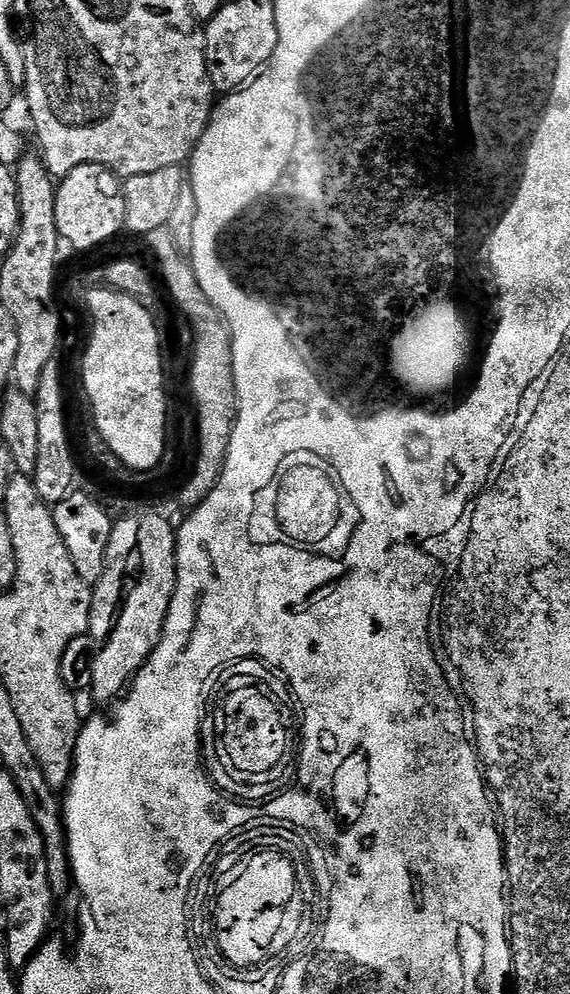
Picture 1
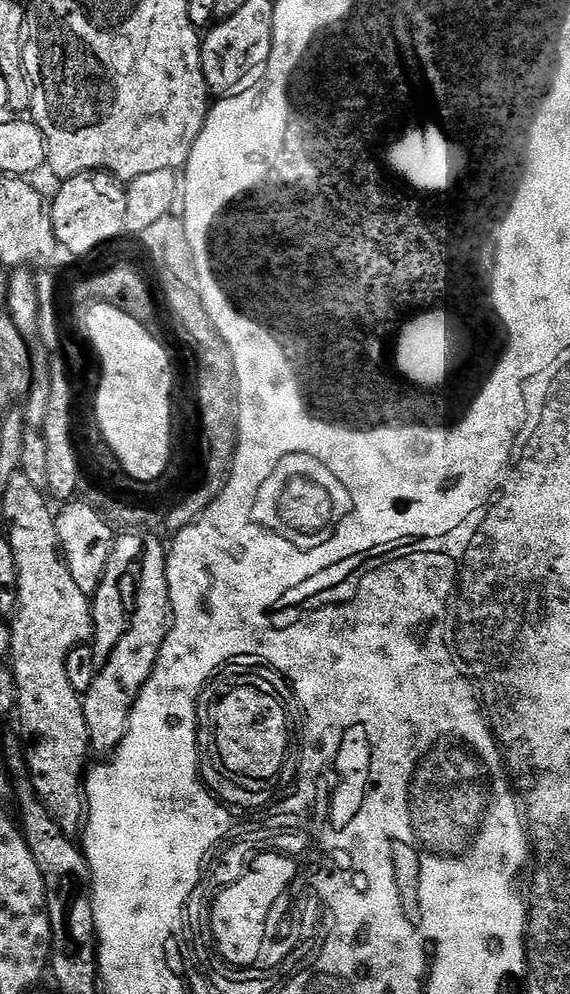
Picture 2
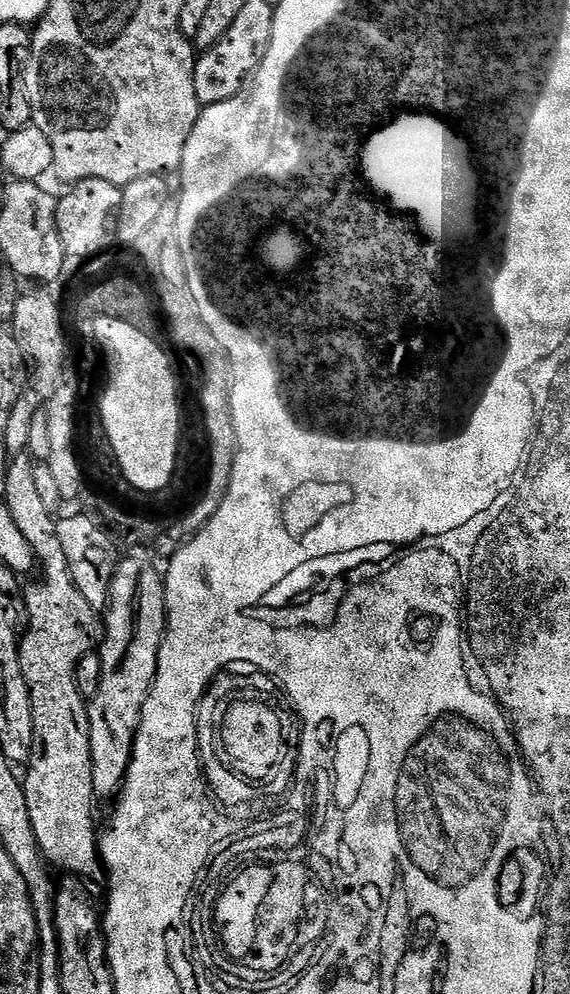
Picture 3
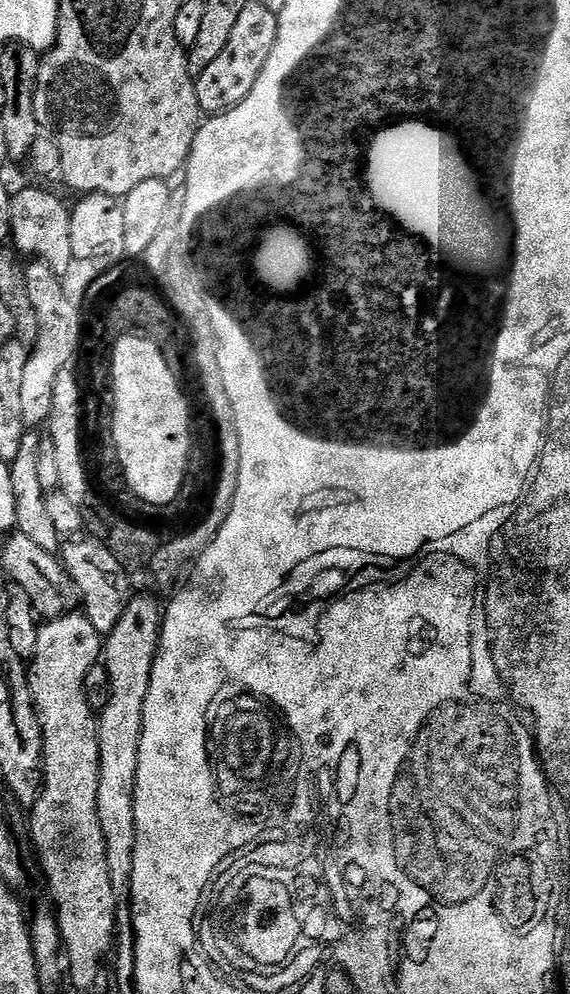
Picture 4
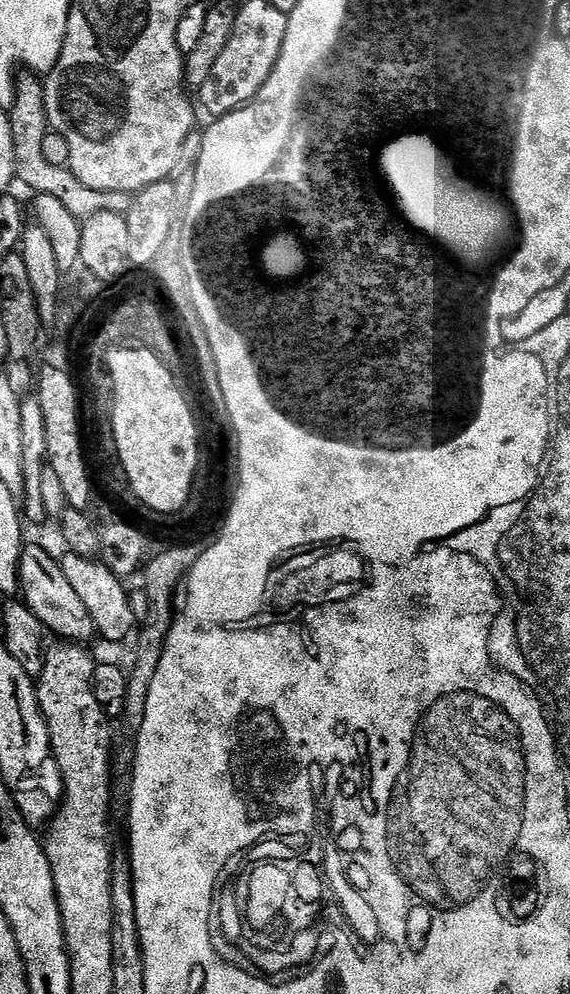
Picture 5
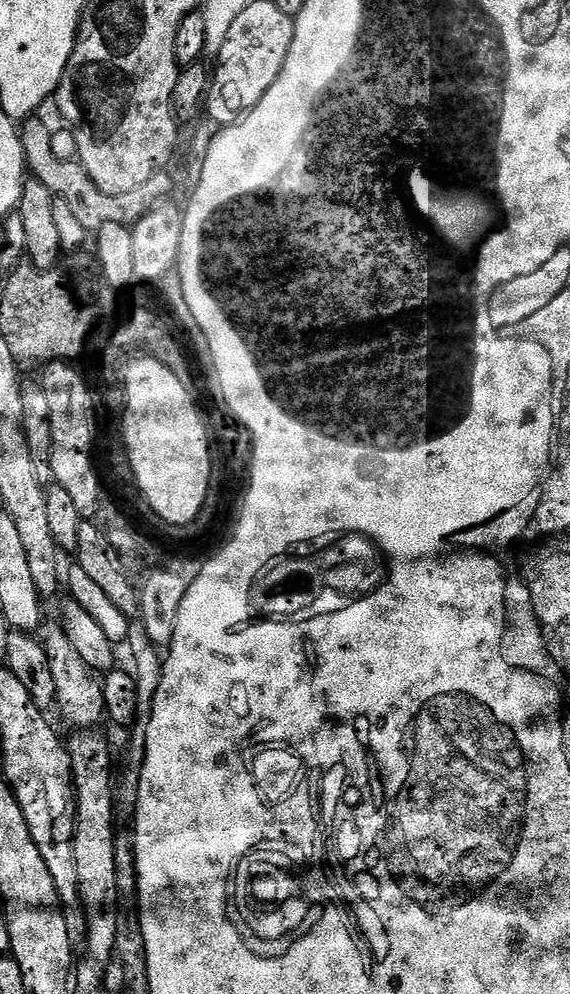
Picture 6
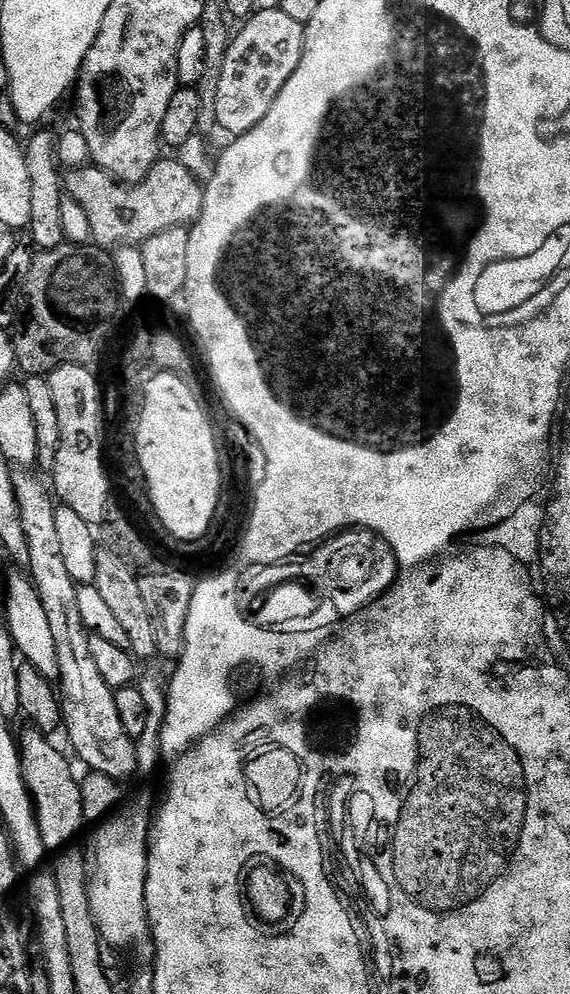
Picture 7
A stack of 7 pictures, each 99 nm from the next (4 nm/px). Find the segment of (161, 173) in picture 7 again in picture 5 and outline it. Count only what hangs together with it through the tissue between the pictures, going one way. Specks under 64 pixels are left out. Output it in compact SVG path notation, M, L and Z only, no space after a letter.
M31 70L17 71L15 78L16 93L8 112L8 121L14 138L16 180L19 183L24 183L36 196L50 194L50 198L58 198L58 202L62 202L62 206L66 206L66 210L70 210L70 214L74 214L81 222L99 212L127 213L128 207L132 205L133 201L133 197L129 193L95 192L90 190L90 186L82 186L82 182L78 182L78 178L72 173L71 168L50 166L50 162L46 162L42 150L42 138L46 138L50 129L46 114L46 102L44 101L43 79Z

